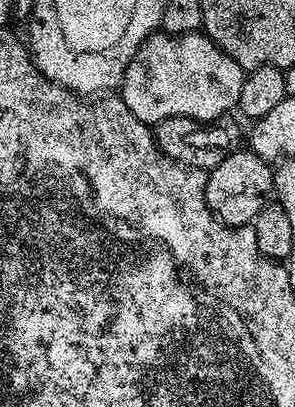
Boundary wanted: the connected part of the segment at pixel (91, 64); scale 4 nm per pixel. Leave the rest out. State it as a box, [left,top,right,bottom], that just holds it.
[27,29,127,97]

